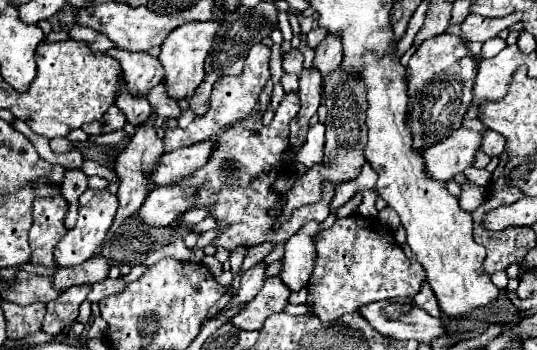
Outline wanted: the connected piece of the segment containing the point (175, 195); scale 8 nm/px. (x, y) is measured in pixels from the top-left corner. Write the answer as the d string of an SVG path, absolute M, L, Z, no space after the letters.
M160 186L156 192L150 192L136 212L140 224L144 226L168 226L172 220L180 218L186 210L192 208L192 192L184 192L184 188Z

